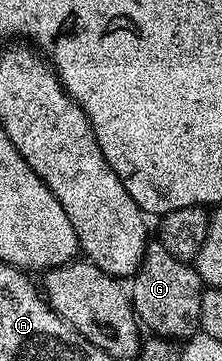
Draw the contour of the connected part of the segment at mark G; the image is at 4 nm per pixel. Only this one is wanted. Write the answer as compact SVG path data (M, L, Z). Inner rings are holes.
M157 242L147 243L146 253L138 271L132 277L128 291L134 302L138 319L153 335L175 342L185 342L199 331L200 298L204 291L202 277L193 263L172 258L168 250ZM147 324L147 325L146 325Z

